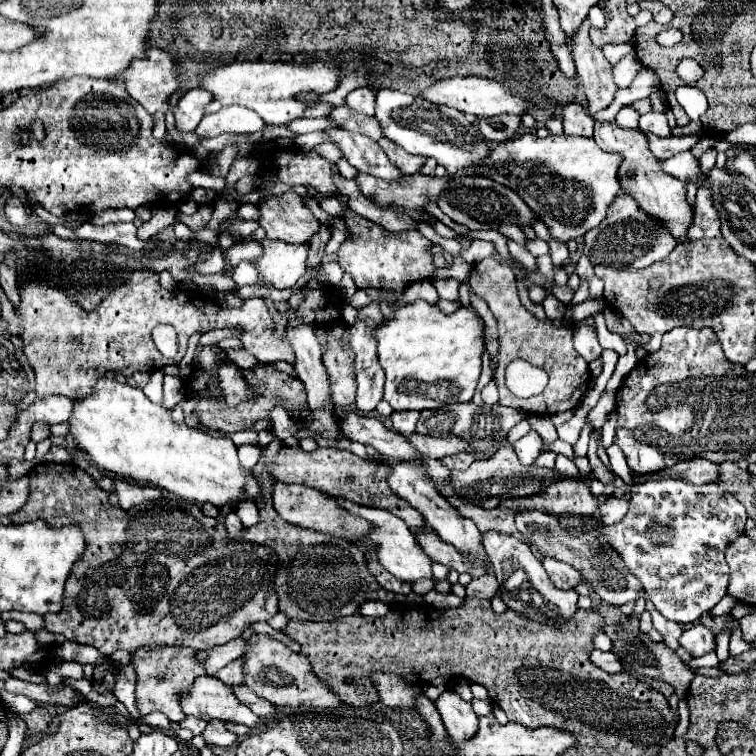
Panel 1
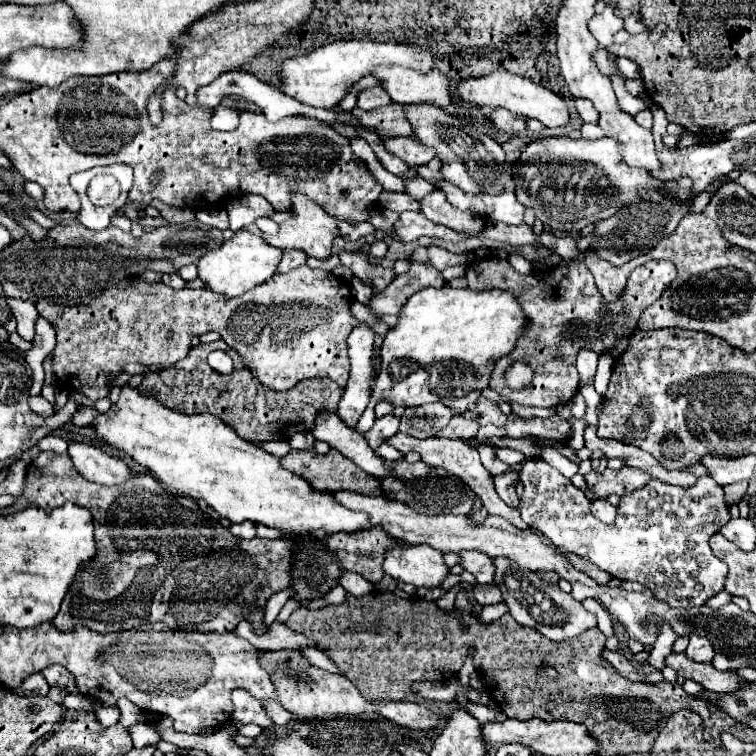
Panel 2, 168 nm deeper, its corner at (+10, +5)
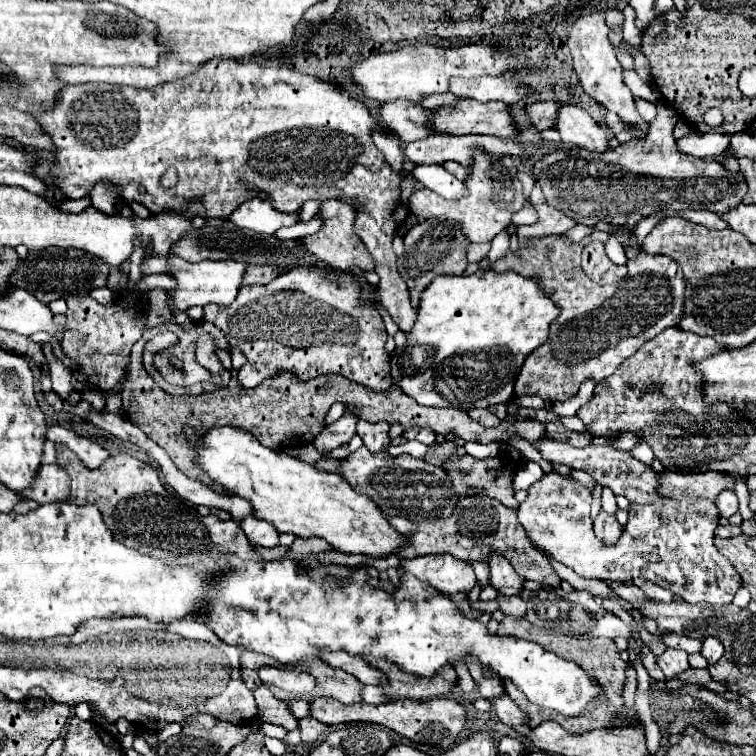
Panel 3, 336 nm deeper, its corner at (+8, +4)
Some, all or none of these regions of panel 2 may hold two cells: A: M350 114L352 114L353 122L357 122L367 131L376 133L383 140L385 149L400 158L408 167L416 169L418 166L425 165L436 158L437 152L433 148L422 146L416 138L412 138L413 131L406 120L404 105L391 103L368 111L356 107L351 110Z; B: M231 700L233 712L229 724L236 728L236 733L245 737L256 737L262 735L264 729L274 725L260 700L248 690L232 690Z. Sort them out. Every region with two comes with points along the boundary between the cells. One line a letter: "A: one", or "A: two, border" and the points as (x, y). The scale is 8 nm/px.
A: two, border (411, 137), (389, 136), (382, 139)
B: two, border (231, 720), (255, 724), (263, 729)

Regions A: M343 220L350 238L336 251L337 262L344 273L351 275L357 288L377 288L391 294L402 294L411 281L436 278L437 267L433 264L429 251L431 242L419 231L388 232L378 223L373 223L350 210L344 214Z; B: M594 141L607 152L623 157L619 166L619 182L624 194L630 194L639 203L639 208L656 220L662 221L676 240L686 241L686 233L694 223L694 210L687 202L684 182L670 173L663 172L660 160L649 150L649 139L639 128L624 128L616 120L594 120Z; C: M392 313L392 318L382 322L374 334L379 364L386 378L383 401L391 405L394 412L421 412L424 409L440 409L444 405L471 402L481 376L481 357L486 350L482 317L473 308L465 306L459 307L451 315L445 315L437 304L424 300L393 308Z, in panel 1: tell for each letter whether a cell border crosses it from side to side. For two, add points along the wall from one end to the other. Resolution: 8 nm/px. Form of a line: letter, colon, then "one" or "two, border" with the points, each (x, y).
A: one
B: one
C: one

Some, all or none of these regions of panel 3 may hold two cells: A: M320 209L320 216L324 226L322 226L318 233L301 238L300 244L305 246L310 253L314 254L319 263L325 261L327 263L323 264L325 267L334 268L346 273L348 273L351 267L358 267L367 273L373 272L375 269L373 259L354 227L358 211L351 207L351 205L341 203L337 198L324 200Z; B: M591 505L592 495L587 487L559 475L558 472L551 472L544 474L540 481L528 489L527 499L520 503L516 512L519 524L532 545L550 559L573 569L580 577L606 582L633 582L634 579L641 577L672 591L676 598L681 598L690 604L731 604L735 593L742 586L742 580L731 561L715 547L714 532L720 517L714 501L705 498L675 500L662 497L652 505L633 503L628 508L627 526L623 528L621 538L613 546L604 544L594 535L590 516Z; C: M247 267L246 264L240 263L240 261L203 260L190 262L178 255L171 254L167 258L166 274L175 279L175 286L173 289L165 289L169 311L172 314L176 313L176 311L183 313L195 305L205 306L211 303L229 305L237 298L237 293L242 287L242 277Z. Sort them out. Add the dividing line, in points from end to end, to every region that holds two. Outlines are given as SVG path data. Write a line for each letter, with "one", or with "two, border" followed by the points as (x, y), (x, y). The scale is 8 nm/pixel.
A: one
B: one
C: one

